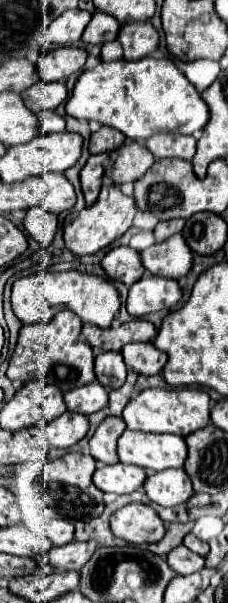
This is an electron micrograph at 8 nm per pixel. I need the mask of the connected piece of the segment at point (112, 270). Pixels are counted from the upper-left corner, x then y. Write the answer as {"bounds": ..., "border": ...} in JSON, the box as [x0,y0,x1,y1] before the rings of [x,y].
{"bounds":[102,246,144,286],"border":[[[130,246],[112,248],[102,260],[102,268],[110,280],[124,282],[126,286],[132,286],[144,274],[144,266],[140,262],[140,256]]]}

